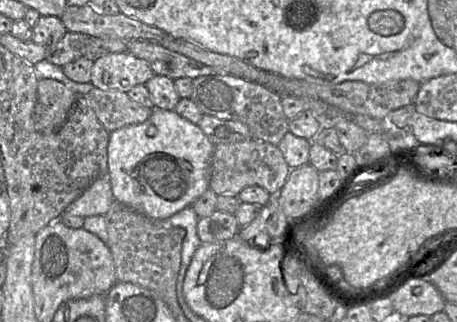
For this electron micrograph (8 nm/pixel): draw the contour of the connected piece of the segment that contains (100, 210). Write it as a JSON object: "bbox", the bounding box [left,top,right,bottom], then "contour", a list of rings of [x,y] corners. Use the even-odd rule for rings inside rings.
{"bbox":[63,173,114,218],"contour":[[[109,173],[96,179],[75,201],[63,212],[83,218],[105,215],[114,202]]]}

